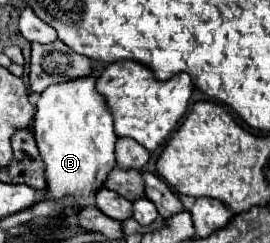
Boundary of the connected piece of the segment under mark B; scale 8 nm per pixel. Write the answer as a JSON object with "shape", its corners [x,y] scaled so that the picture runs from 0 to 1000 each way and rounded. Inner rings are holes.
{"shape":[[[370,267],[341,276],[341,309],[207,342],[170,358],[148,383],[148,407],[133,424],[133,481],[126,481],[126,556],[141,580],[148,638],[170,671],[170,753],[178,753],[178,819],[222,819],[237,802],[274,802],[281,827],[267,860],[348,844],[348,794],[378,770],[400,704],[422,687],[422,588],[430,588],[430,539],[415,506],[415,465],[393,424],[393,399],[356,374],[356,325],[370,309]]]}

